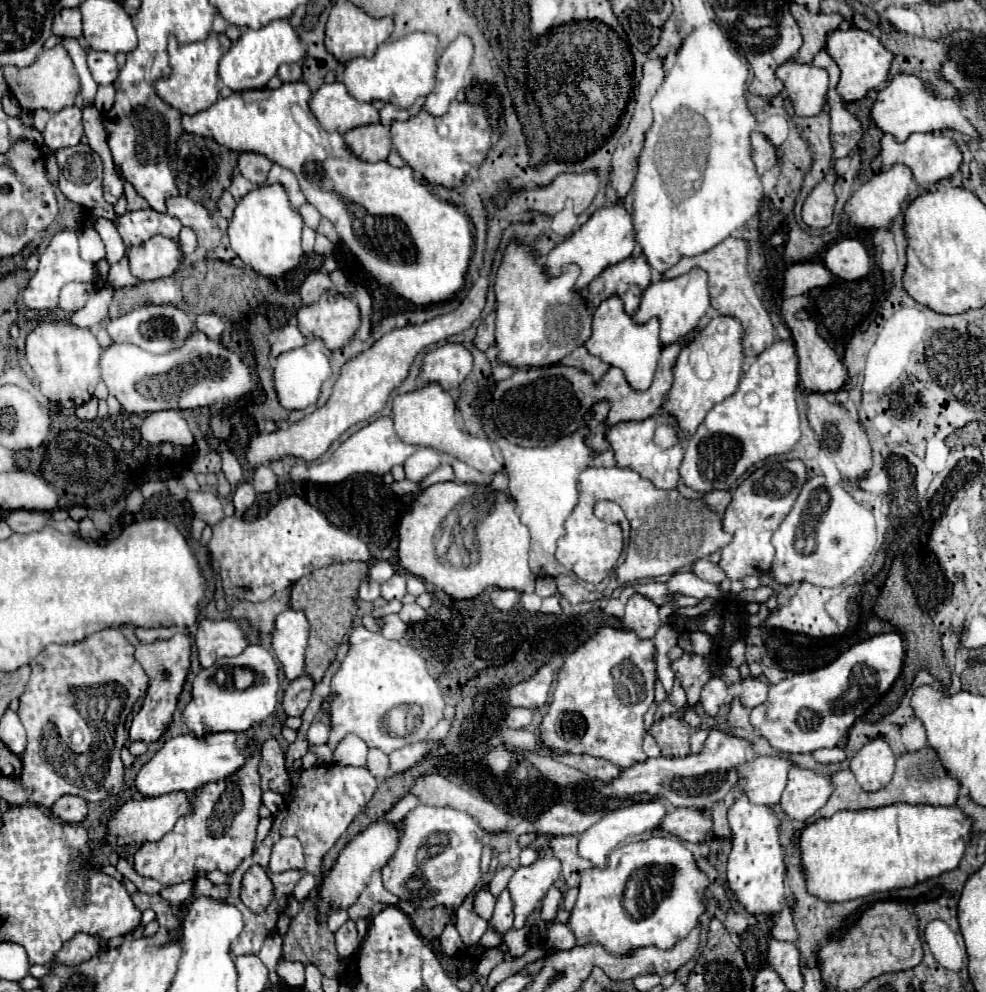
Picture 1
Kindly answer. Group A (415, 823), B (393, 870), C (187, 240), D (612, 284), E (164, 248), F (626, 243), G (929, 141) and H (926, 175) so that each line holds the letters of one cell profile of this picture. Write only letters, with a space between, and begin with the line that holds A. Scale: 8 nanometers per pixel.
A B
C
D
E
F
G H

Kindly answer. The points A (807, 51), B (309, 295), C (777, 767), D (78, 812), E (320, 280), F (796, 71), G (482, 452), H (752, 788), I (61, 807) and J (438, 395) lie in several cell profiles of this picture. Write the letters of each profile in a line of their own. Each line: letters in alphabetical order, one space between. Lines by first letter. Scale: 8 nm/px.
A
B E
C H
D I
F
G J

